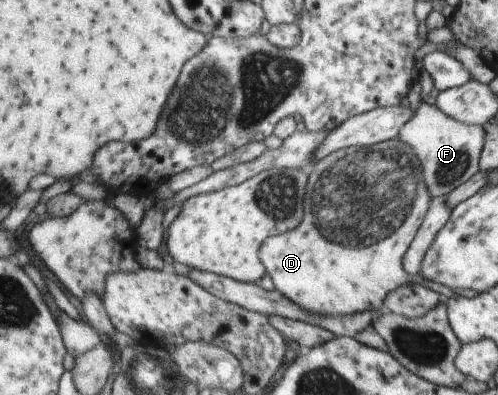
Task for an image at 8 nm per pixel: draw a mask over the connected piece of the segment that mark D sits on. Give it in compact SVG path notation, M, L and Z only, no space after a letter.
M399 137L367 147L343 148L314 164L303 197L301 223L295 229L268 238L265 251L261 251L261 259L265 259L265 267L275 289L305 311L331 317L382 311L388 294L404 285L424 285L444 299L455 296L449 287L427 281L420 274L409 275L404 267L404 258L424 223L432 201L421 165L415 149Z

